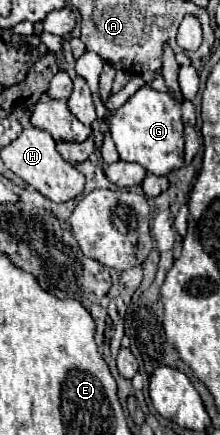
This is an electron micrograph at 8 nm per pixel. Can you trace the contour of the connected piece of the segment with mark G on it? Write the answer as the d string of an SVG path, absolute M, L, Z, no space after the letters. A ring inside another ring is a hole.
M149 84L139 88L121 108L111 114L111 136L123 162L137 162L155 176L183 168L183 120L181 106L171 94L153 90Z

